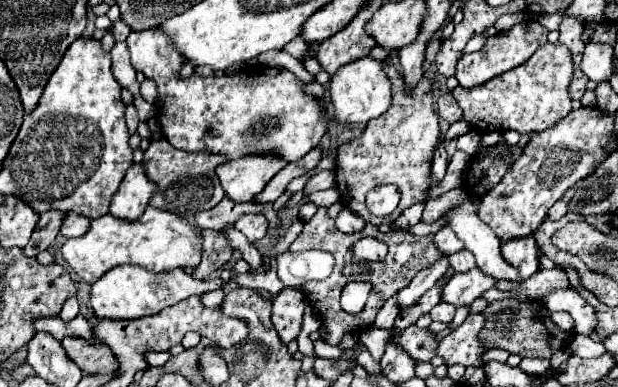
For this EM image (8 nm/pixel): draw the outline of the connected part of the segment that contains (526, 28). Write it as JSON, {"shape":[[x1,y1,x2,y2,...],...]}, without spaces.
{"shape":[[522,21,508,31,502,31,502,33,496,33,494,37,488,37,480,51,466,53,464,57,460,57,460,61,456,65,456,77,458,77,462,87,482,85,482,83,490,81,492,77,502,75,502,73,522,65,524,61,528,61,528,57,538,47,542,47,546,43,546,37,548,37,548,29,544,29,538,21]]}

